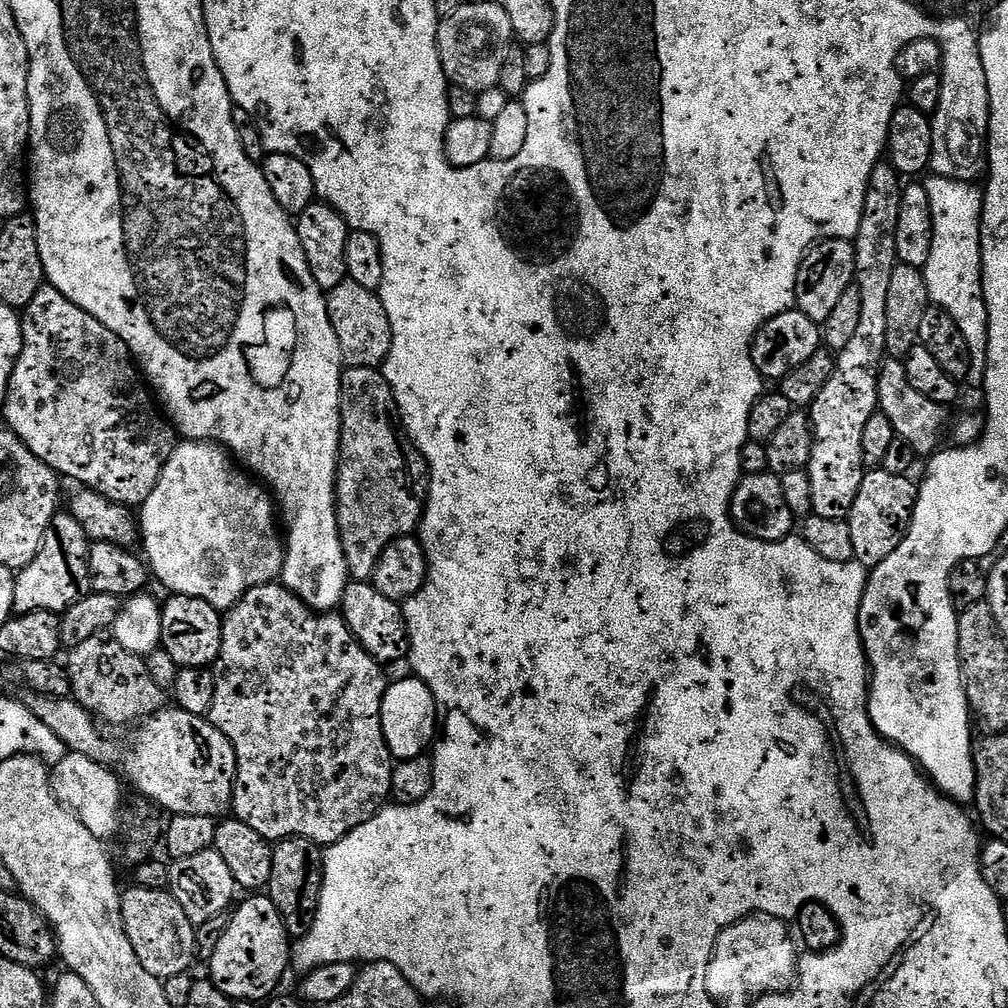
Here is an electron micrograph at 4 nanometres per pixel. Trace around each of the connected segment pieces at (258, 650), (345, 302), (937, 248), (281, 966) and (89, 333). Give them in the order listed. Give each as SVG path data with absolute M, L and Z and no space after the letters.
M280 582L251 588L237 604L227 609L223 622L222 650L218 664L219 667L224 667L224 673L219 673L214 706L209 710L207 719L231 742L236 751L236 786L232 790L231 807L235 819L246 822L250 830L258 830L258 834L262 834L262 838L269 842L299 838L313 840L321 846L336 844L343 836L367 823L370 817L385 807L392 790L394 757L388 749L380 723L382 698L389 686L389 677L384 677L384 672L380 669L383 667L356 641L356 637L345 624L343 615L321 614L313 610Z
M346 279L331 288L326 299L330 322L334 326L334 334L338 334L345 361L354 368L379 369L392 349L390 318L379 295L366 290L366 286L358 286L358 282Z
M929 175L923 181L932 211L930 258L922 270L928 287L928 299L954 322L970 346L973 361L988 359L988 307L984 301L984 263L980 249L980 219L984 213L984 194L964 180Z
M267 894L249 896L252 896L249 900L241 899L235 905L231 913L232 921L217 938L216 949L212 952L210 979L216 988L222 990L222 994L229 996L233 1002L267 1001L279 989L276 987L279 986L280 979L290 972L293 945L284 925L283 914L271 896Z
M51 286L40 288L38 294L34 294L34 298L29 302L27 308L23 309L22 327L24 329L24 348L16 360L16 369L12 371L12 377L8 383L8 396L2 402L5 416L3 419L8 427L43 464L50 466L53 472L61 477L82 482L87 488L95 488L97 492L103 493L110 500L115 500L117 504L125 506L143 505L144 499L151 494L154 486L160 481L160 475L166 466L168 457L172 455L174 428L162 415L161 409L158 407L132 352L126 346L126 342L122 342L122 338L118 338L118 334L114 334L114 330L102 326L102 322L98 322L98 318L94 318L90 314L86 314L86 310L74 306L74 302L70 302L58 289Z

